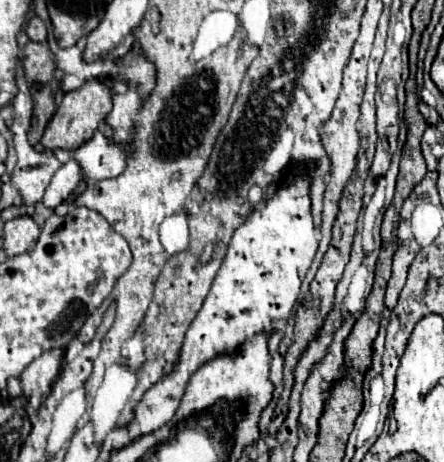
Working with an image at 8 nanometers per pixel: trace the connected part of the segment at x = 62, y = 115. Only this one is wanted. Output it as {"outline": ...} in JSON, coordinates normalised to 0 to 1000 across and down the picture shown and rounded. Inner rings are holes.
{"outline":[[[200,173],[182,190],[151,199],[142,208],[137,229],[128,234],[128,242],[119,247],[119,255],[110,260],[110,268],[92,294],[97,320],[106,320],[106,325],[169,325],[169,320],[178,320],[214,290],[214,281],[223,277],[223,268],[232,264],[232,255],[245,238],[250,238],[250,195],[227,173]]]}

